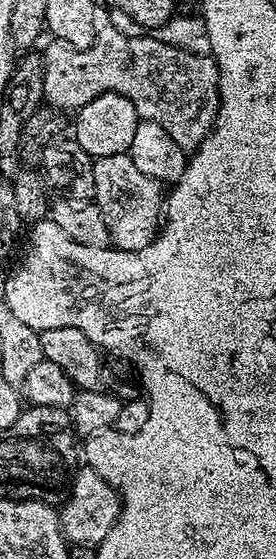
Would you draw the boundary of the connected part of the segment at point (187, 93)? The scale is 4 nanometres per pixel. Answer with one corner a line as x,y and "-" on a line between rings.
110,24
104,25
92,46
86,46
83,50
79,50
76,46
71,46
67,42
51,40
47,46
47,51
42,51
43,61
43,102
50,109
60,112
76,112
82,109
83,106
95,100
102,93
120,93
121,96
127,96
129,100
136,105
136,110
139,113
140,119
144,122
152,122
153,124
161,124
161,128
165,128
165,132
169,132
169,136
173,136
173,140
177,140
177,144
181,144
181,148
188,152
198,150
199,146
210,136
211,131
215,128
215,118
219,114
219,65
215,59
205,54
194,54
193,52
182,50
175,47
171,43
163,43
154,36
146,36
138,38
137,36
125,36
124,33
114,29

